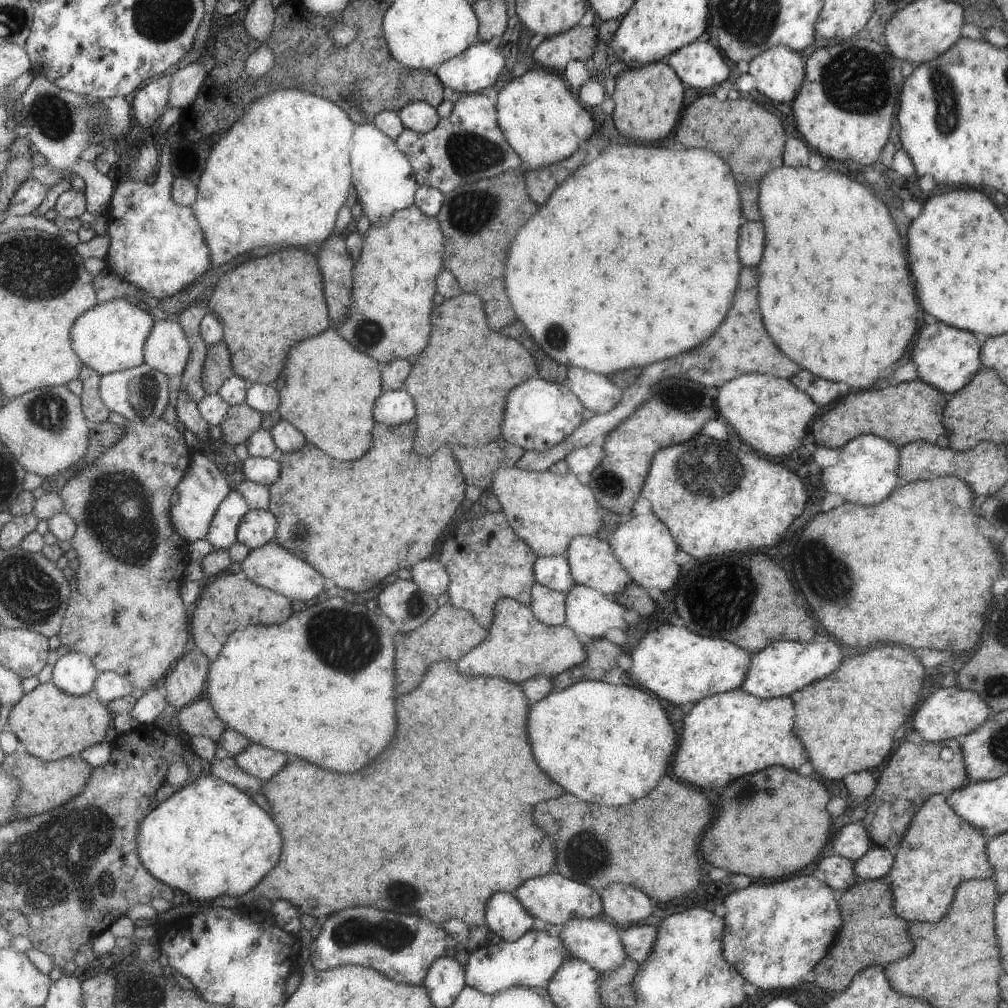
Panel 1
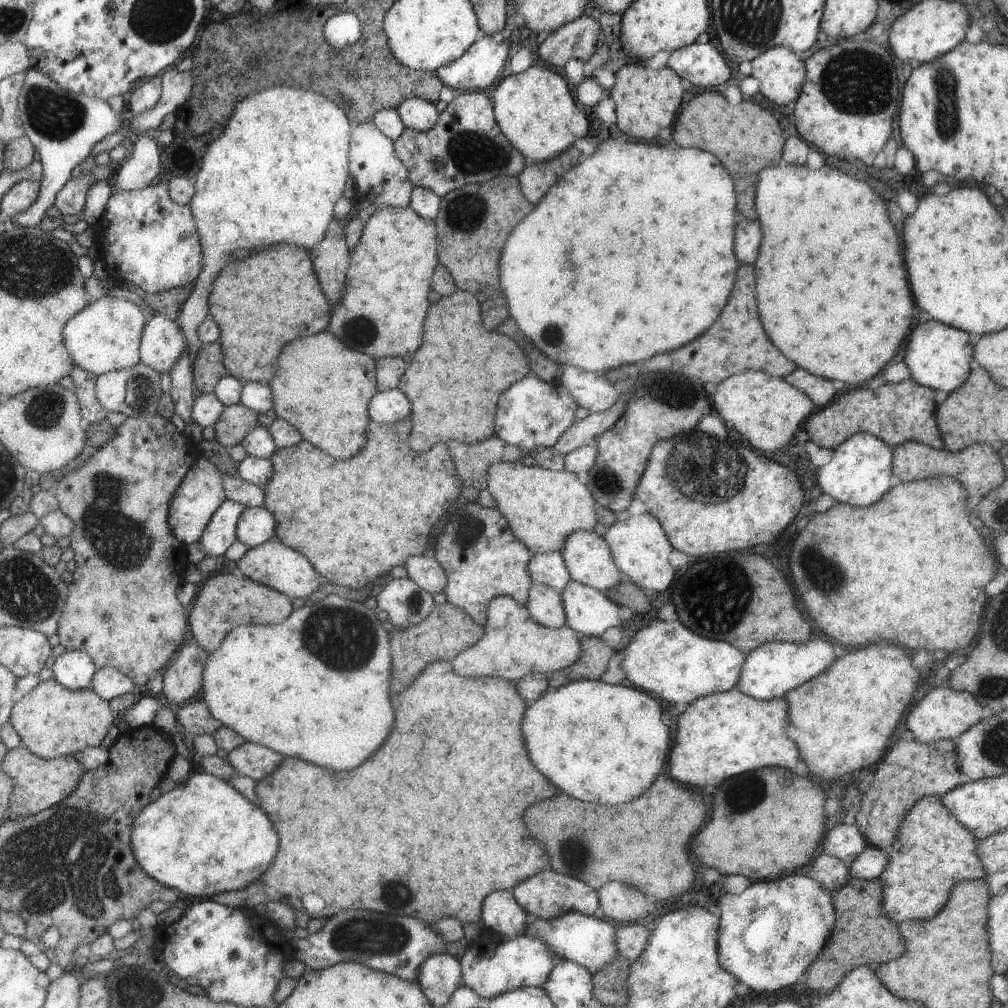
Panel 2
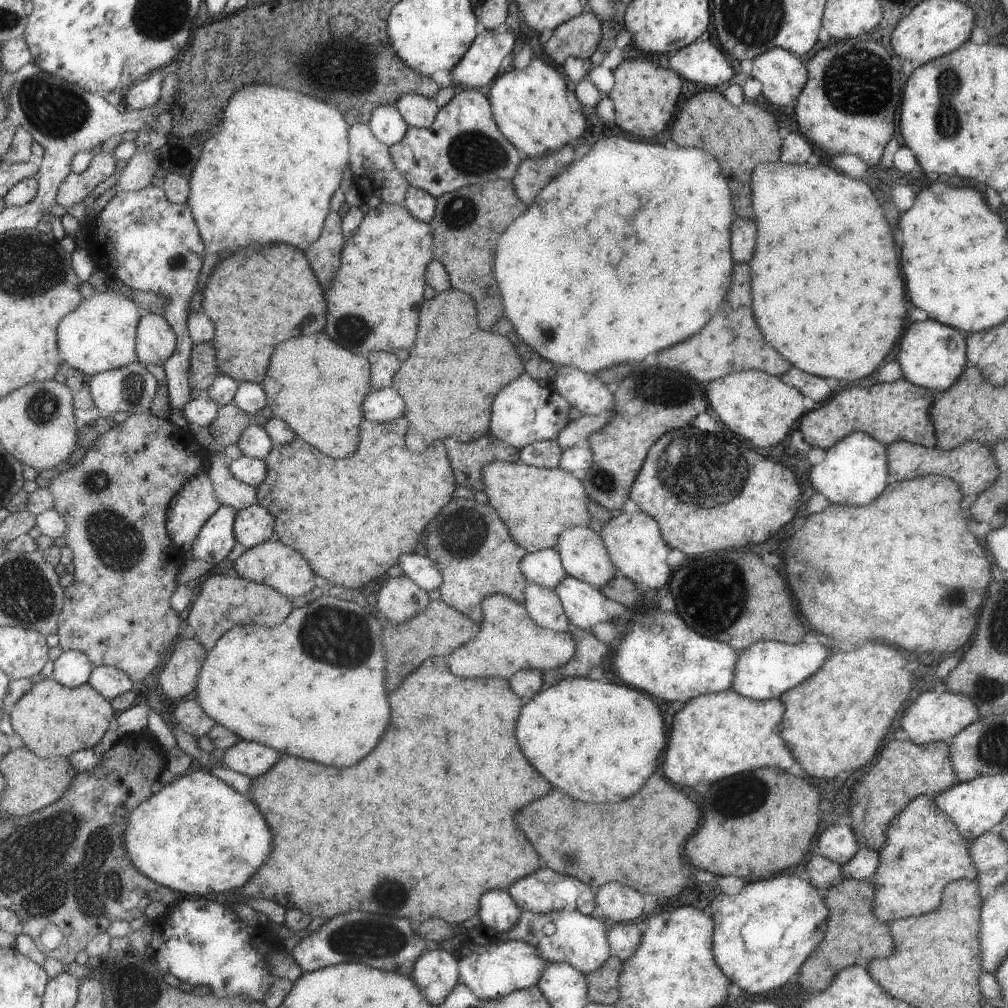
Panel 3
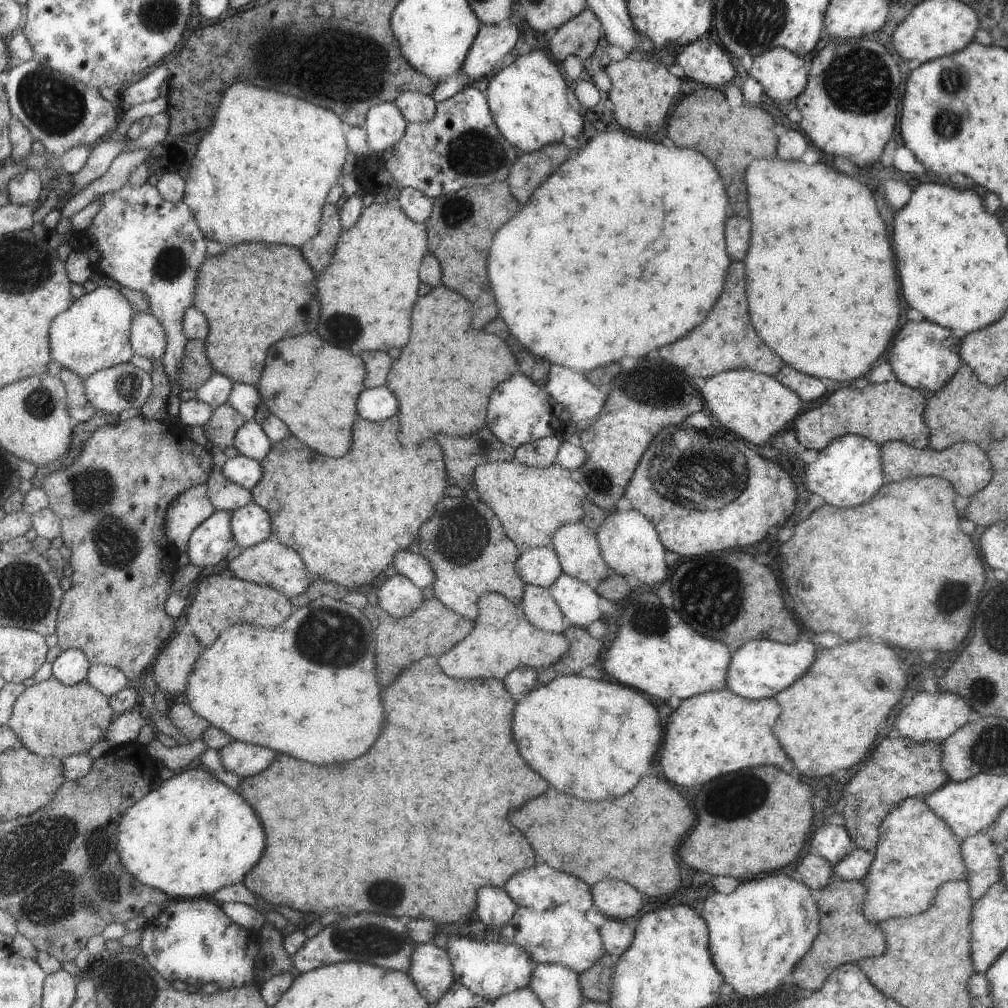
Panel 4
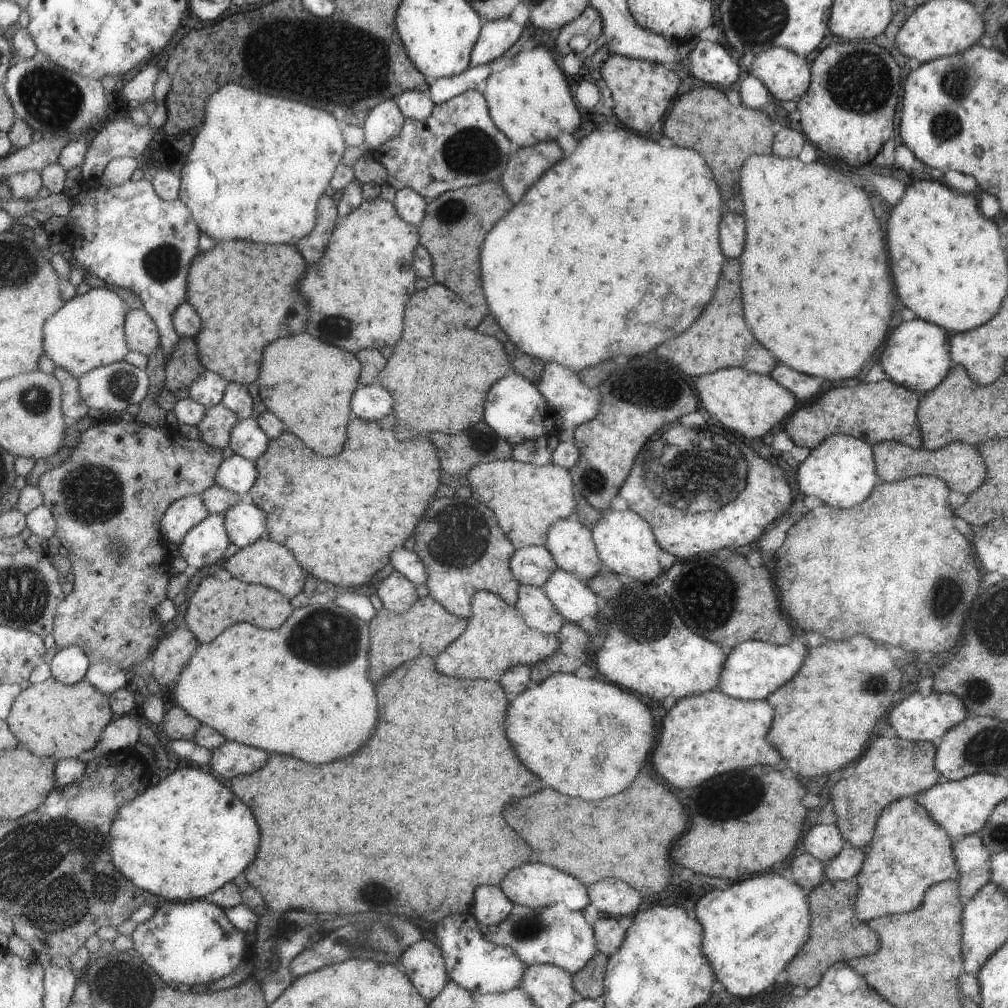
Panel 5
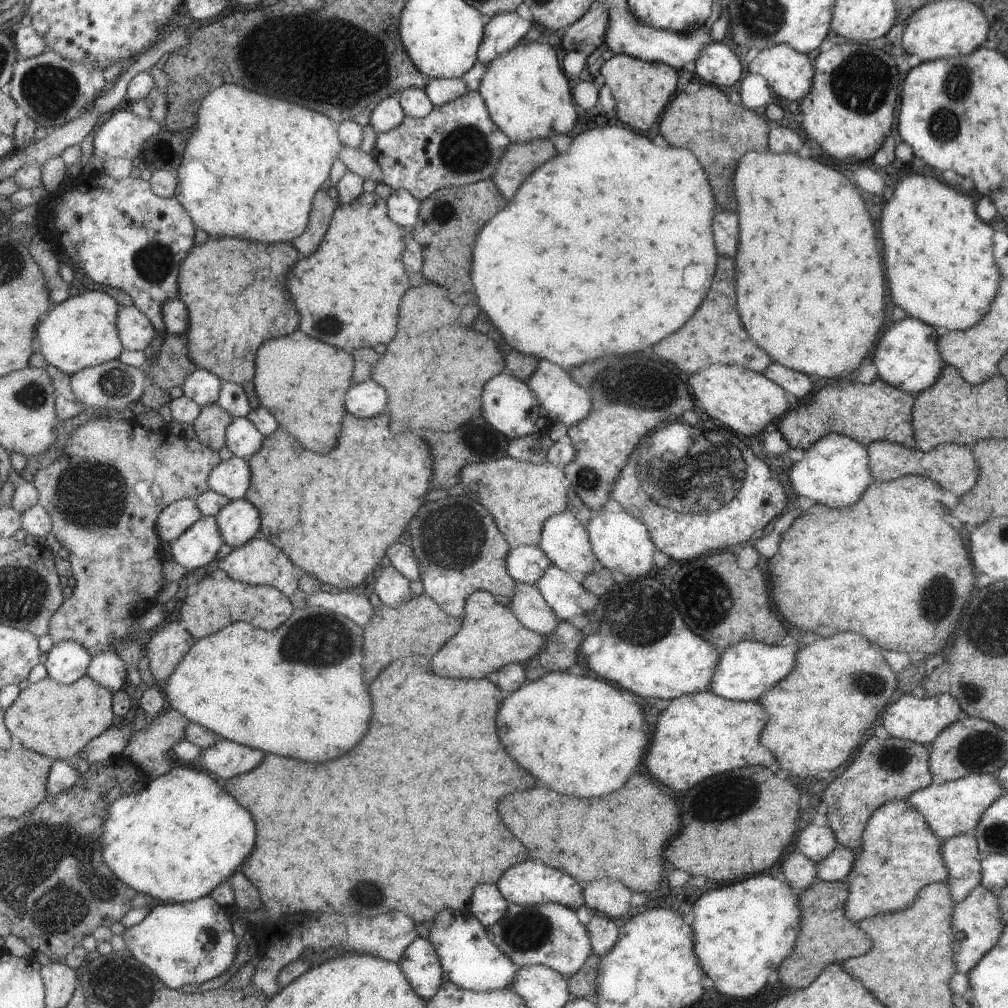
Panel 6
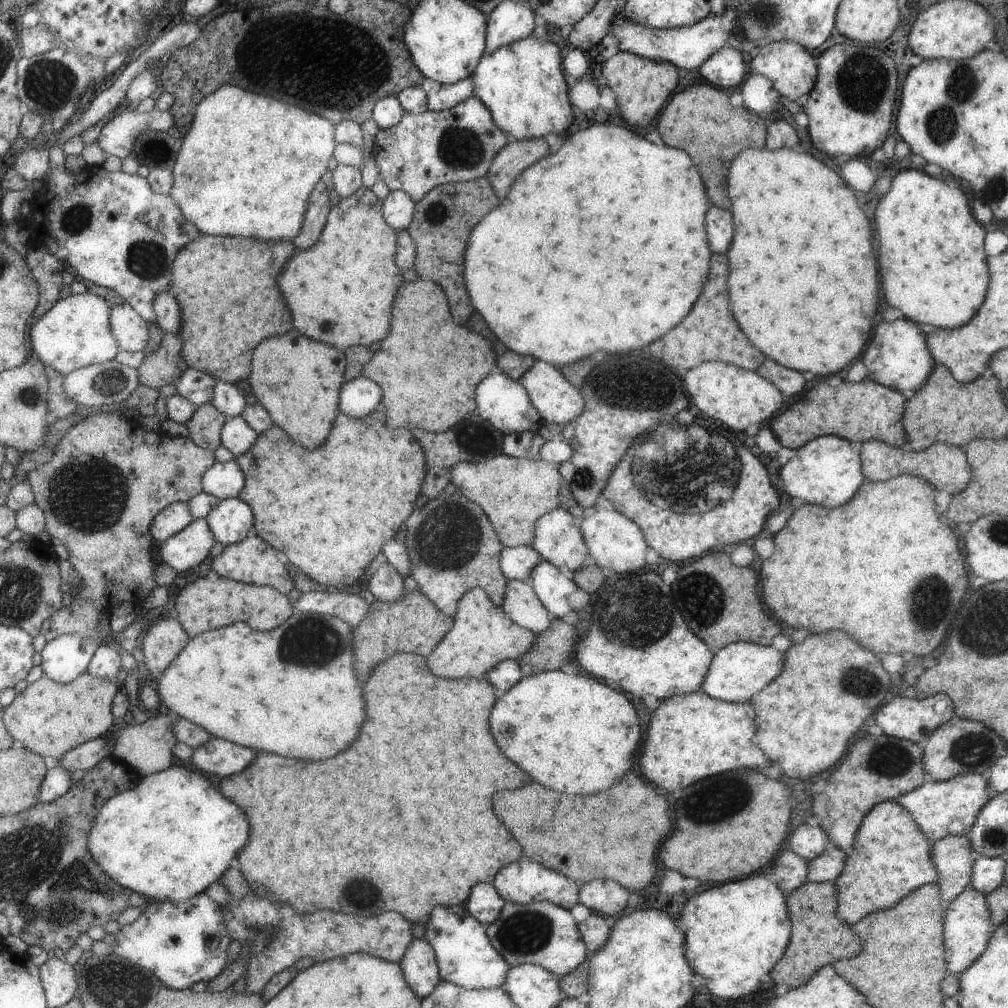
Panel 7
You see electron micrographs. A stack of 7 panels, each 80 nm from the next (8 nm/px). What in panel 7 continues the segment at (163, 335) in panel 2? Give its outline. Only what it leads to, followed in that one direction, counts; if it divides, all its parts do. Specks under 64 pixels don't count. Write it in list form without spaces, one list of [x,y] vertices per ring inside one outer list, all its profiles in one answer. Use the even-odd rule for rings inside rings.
[[[127,302],[112,308],[112,333],[116,336],[121,350],[142,351],[149,344],[149,324],[137,309]]]

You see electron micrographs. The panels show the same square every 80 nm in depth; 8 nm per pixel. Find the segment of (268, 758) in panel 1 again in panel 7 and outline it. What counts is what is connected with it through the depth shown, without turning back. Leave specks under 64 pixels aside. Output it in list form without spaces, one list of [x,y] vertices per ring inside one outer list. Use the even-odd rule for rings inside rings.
[[[211,737],[207,744],[194,749],[191,759],[199,770],[224,779],[243,772],[256,759],[257,754],[254,748]]]

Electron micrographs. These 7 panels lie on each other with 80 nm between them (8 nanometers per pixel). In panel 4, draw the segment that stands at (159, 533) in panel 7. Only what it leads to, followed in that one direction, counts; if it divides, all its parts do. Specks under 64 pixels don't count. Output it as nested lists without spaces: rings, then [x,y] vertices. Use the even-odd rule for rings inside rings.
[[[203,483],[186,490],[167,511],[165,528],[177,552],[188,552],[193,532],[215,514],[216,506],[209,498],[208,488],[208,483]]]

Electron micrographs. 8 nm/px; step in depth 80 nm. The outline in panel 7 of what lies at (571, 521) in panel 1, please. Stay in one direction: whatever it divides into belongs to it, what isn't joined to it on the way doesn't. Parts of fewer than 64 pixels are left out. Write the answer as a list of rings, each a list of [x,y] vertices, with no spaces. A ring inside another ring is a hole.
[[[499,455],[487,462],[460,462],[453,469],[457,492],[480,504],[489,515],[505,547],[530,545],[535,538],[536,520],[557,508],[561,484],[557,465],[537,460]]]

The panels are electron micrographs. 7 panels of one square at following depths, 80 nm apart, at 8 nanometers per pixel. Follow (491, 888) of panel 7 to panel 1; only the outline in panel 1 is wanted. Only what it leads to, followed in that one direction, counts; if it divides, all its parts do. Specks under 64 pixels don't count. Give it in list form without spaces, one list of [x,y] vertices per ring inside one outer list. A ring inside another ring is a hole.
[[[499,891],[488,902],[486,924],[506,941],[516,941],[531,929],[533,917],[516,893]]]

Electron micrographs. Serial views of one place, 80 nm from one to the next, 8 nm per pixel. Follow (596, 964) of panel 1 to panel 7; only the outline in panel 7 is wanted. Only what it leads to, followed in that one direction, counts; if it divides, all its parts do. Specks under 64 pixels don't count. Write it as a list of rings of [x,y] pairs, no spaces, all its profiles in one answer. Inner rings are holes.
[[[547,901],[508,902],[501,916],[487,927],[493,946],[512,966],[534,964],[560,978],[579,967],[589,955],[568,909]]]

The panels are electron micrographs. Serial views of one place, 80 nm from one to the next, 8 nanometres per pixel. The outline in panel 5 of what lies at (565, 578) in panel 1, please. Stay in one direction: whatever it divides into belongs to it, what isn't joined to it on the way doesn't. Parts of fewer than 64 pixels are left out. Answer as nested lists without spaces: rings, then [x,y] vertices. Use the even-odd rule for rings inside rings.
[[[541,545],[517,549],[512,558],[512,571],[523,585],[542,587],[556,569],[549,551]]]

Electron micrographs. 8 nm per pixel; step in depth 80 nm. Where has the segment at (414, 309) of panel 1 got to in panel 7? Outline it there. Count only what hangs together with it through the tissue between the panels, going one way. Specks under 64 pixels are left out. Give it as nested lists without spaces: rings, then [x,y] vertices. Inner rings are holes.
[[[362,186],[359,191],[347,198],[342,199],[335,207],[332,208],[330,215],[328,216],[328,223],[325,225],[325,232],[321,234],[321,240],[313,246],[313,248],[309,248],[309,250],[305,250],[305,252],[301,252],[301,254],[297,254],[297,256],[293,256],[293,260],[285,266],[285,272],[279,276],[279,286],[281,286],[281,290],[283,290],[283,296],[287,298],[287,302],[289,302],[289,306],[291,306],[291,310],[293,310],[293,314],[295,314],[295,328],[299,330],[299,332],[305,332],[305,336],[309,336],[309,338],[313,338],[313,340],[321,340],[321,342],[327,342],[327,344],[333,344],[335,348],[341,348],[341,350],[347,350],[349,346],[355,346],[355,344],[373,344],[373,342],[379,342],[379,340],[383,340],[383,338],[387,338],[389,336],[389,330],[391,330],[391,308],[393,308],[393,302],[395,302],[395,294],[397,294],[397,290],[403,286],[403,270],[399,268],[399,264],[397,264],[397,256],[398,256],[398,234],[399,230],[394,229],[388,221],[385,220],[384,217],[384,200],[381,197],[377,196],[377,193],[372,188],[365,188]]]

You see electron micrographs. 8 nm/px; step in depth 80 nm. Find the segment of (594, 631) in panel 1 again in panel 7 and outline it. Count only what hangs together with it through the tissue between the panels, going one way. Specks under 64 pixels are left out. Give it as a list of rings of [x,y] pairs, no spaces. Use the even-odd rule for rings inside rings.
[[[541,560],[531,569],[529,583],[551,617],[561,619],[571,610],[565,596],[570,592],[575,592],[577,586],[570,575],[547,561]]]

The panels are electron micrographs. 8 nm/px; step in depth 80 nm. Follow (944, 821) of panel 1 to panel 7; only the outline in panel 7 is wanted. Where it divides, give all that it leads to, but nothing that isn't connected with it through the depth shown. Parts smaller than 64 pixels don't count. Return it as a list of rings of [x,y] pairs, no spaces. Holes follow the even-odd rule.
[[[896,800],[877,803],[864,816],[852,850],[844,858],[843,870],[833,881],[839,893],[836,902],[839,920],[855,924],[870,912],[895,906],[917,887],[935,883],[939,873],[932,861],[931,846],[913,817]]]

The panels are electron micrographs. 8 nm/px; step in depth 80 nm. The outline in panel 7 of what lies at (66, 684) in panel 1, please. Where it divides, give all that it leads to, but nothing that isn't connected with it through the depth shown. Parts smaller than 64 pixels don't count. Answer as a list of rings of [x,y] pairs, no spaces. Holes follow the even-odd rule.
[[[80,634],[61,635],[41,652],[43,676],[58,683],[70,683],[87,672],[96,650],[103,644],[100,635],[87,638]]]

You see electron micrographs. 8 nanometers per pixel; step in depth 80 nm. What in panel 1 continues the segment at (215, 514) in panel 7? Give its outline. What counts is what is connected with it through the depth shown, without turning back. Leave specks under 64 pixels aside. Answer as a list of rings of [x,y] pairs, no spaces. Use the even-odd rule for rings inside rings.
[[[251,509],[241,521],[238,542],[256,549],[275,540],[277,529],[278,518],[270,510]]]

